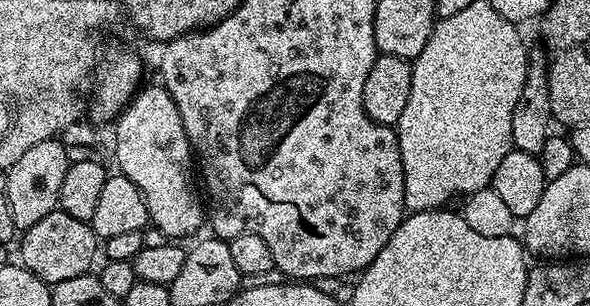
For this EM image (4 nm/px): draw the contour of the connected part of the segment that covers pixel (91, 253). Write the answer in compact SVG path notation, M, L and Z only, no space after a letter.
M62 210L51 211L42 221L30 225L19 236L19 266L25 267L34 277L42 282L55 285L62 281L70 281L70 277L82 277L93 270L92 262L98 259L98 240L91 223L78 221L78 217L70 217L70 213Z

